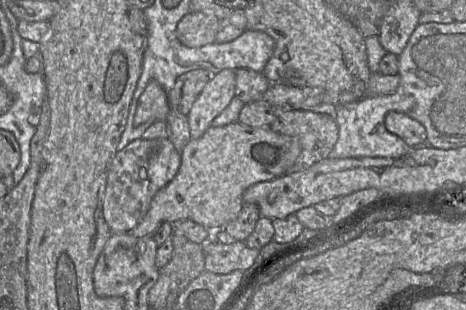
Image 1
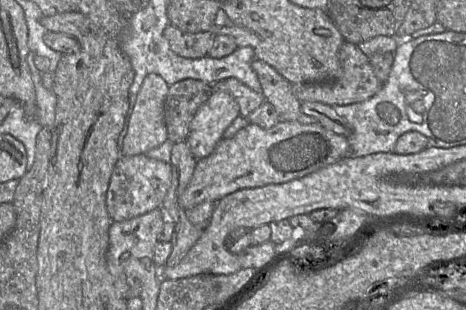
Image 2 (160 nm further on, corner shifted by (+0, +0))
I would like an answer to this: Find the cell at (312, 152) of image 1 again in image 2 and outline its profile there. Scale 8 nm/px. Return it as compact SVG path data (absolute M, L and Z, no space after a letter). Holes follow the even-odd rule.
M254 59L251 67L258 77L265 101L273 105L279 122L297 121L301 124L319 123L316 118L302 112L302 102L293 93L292 84L272 66L262 60Z

